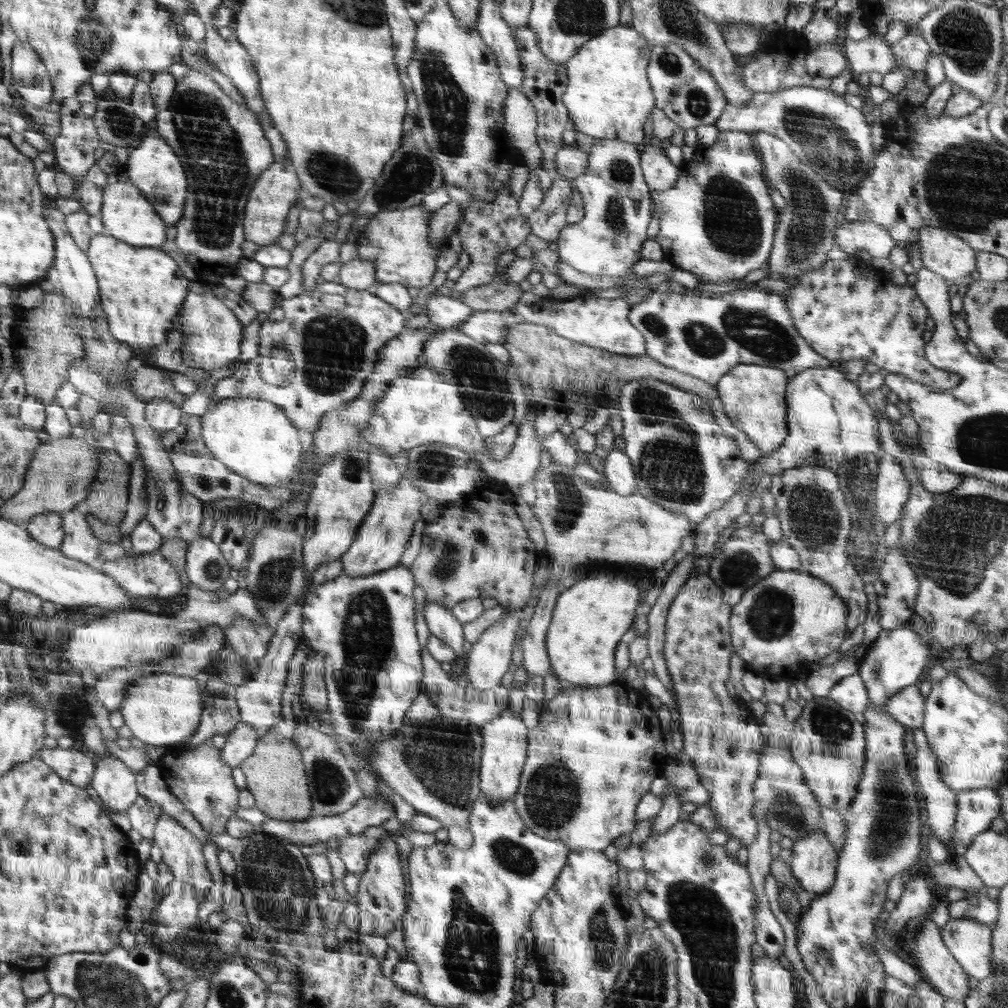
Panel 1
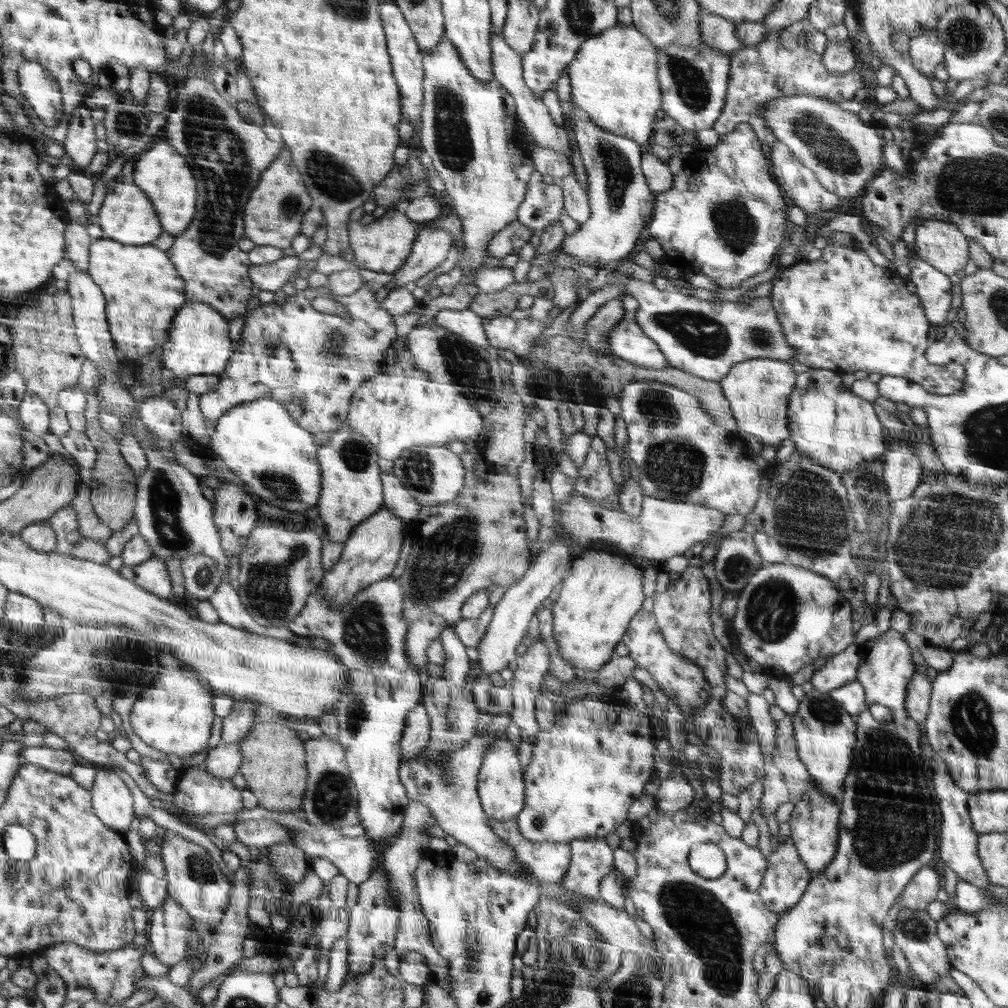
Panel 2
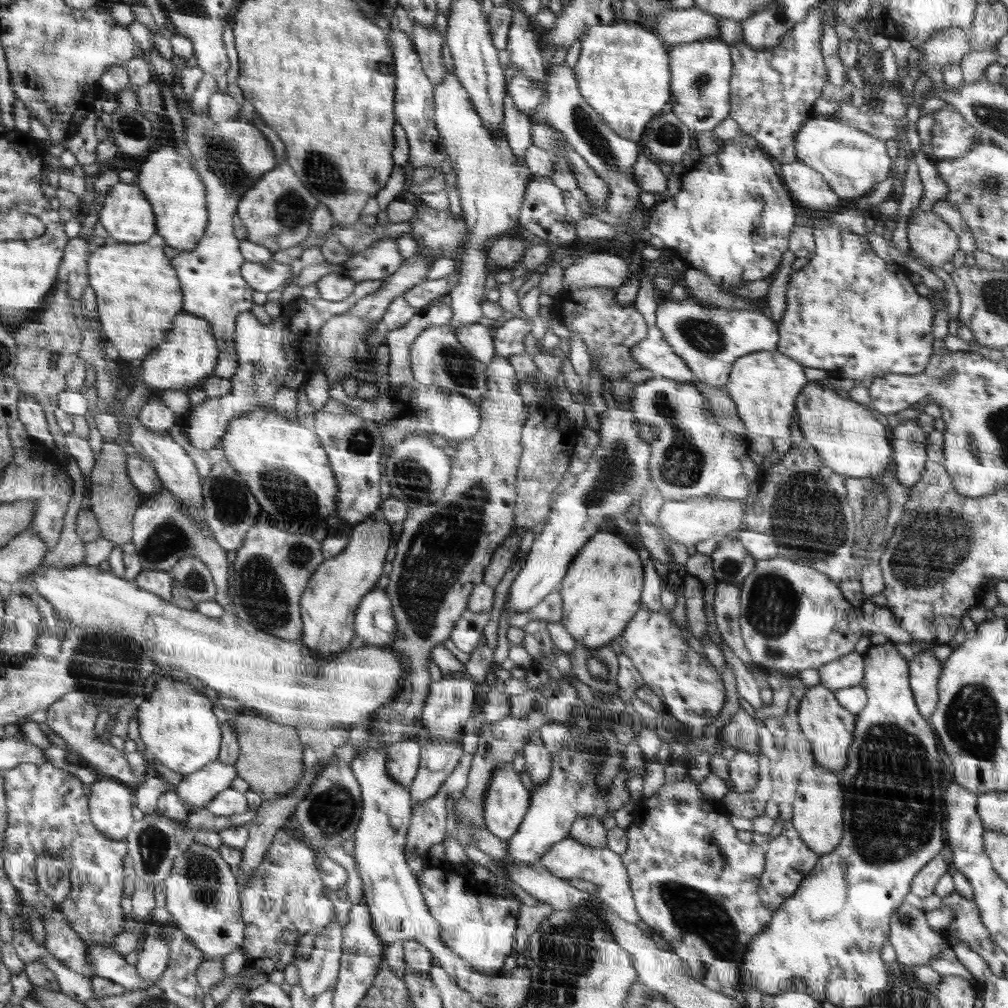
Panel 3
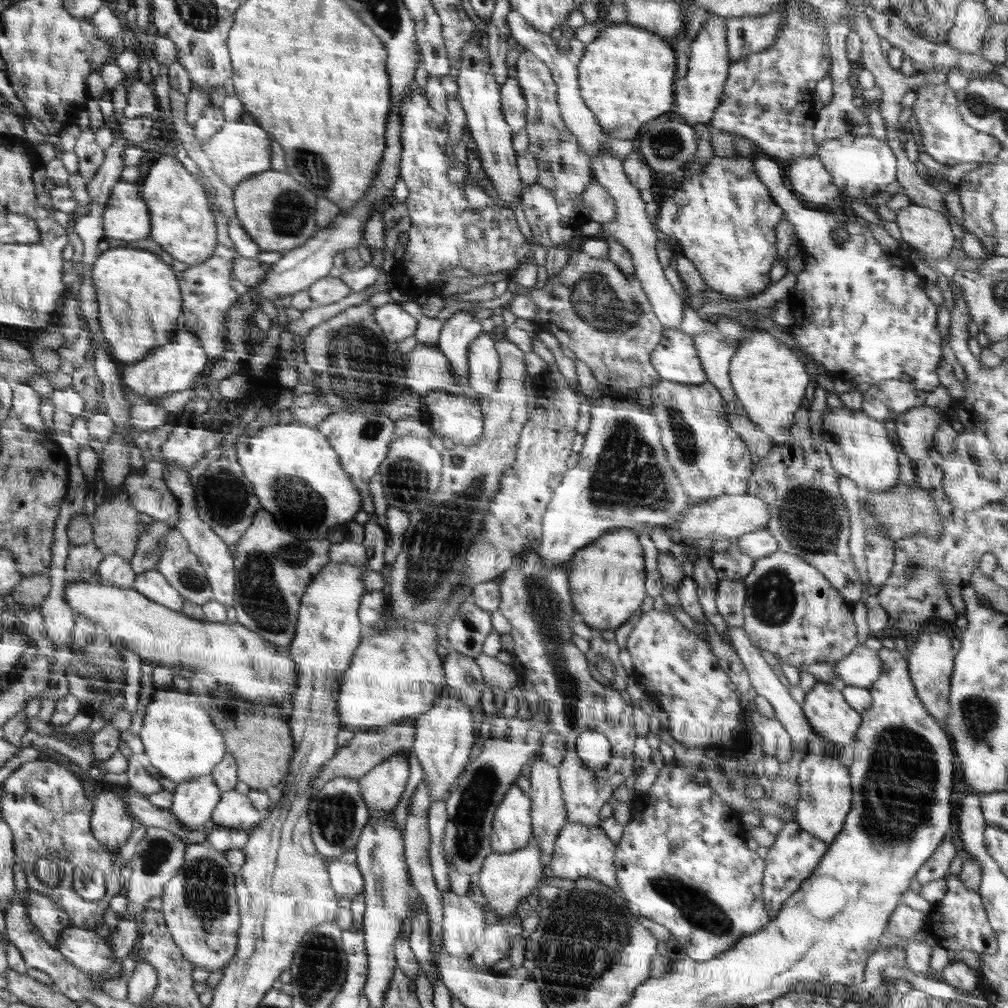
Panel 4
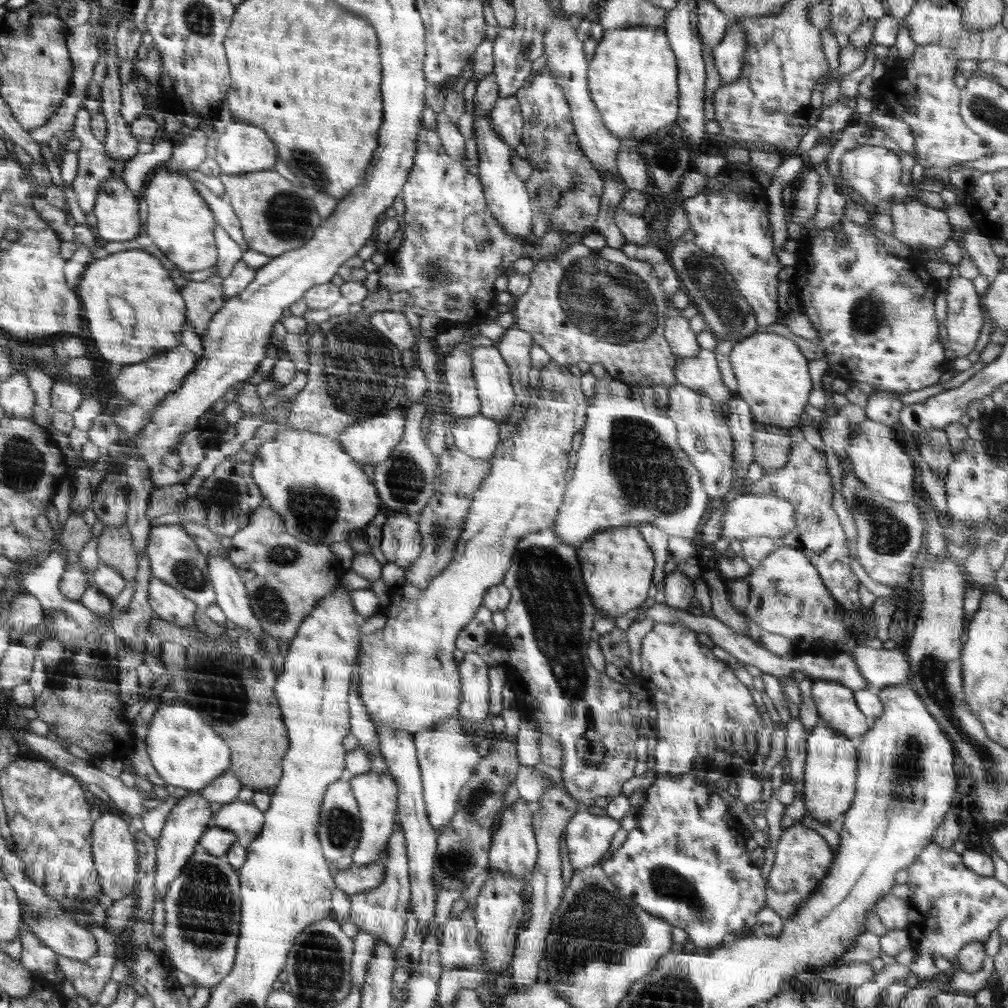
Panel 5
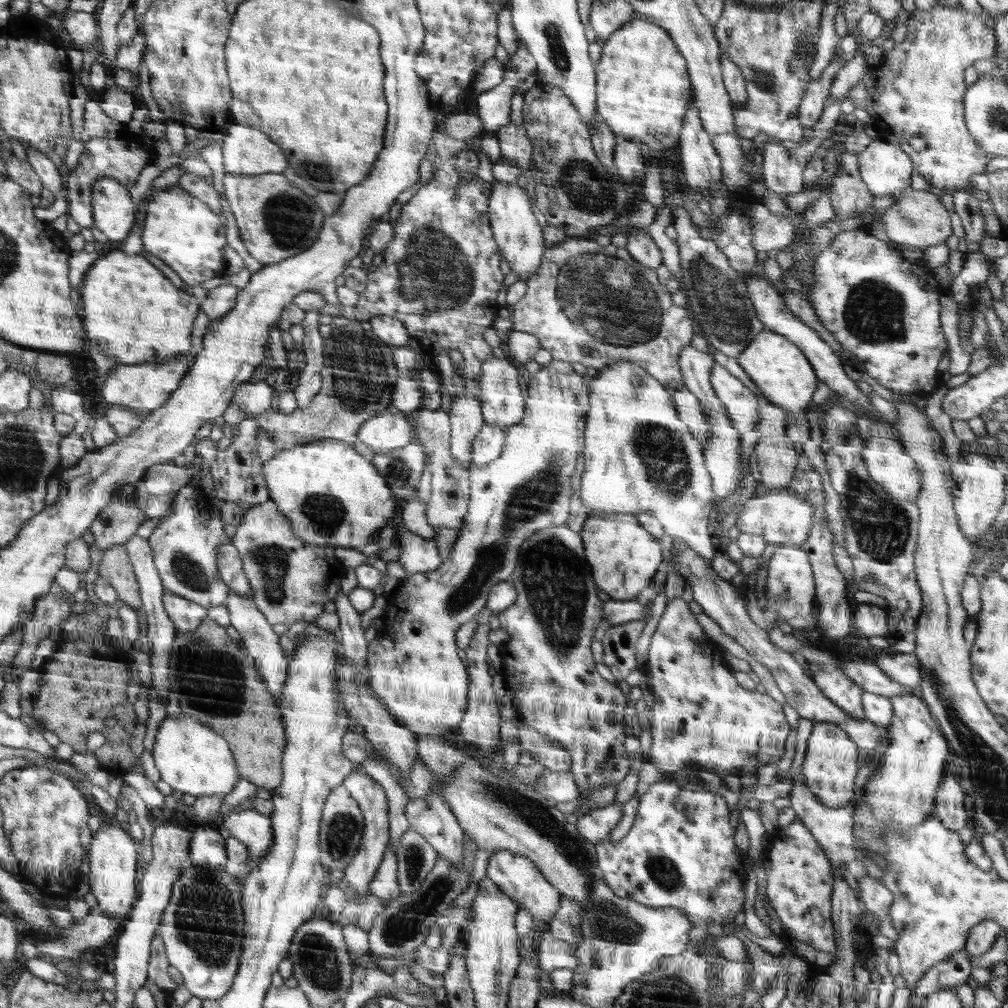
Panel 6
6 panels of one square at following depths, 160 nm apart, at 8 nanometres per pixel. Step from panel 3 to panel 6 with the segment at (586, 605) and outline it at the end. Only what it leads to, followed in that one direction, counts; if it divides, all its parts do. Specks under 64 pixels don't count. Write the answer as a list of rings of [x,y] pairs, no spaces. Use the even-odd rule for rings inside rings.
[[[592,513],[579,534],[582,534],[585,541],[586,558],[589,559],[590,567],[594,568],[594,582],[597,582],[598,588],[608,594],[610,599],[636,599],[650,584],[650,578],[656,574],[662,562],[658,540],[638,523],[636,515]]]

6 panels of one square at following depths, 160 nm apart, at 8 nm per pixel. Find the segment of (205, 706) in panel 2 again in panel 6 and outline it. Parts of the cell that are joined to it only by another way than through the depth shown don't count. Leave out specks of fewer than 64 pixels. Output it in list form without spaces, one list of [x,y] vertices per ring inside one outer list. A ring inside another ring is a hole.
[[[184,714],[176,717],[168,715],[162,720],[156,732],[152,754],[160,780],[183,794],[195,797],[220,795],[224,798],[240,780],[232,747],[226,738],[213,728],[200,724],[198,719]]]

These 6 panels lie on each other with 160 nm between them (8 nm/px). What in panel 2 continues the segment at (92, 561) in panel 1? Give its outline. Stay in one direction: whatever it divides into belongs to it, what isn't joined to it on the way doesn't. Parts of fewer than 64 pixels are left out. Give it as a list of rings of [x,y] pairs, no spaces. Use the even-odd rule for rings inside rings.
[[[64,506],[48,520],[57,536],[57,547],[54,552],[69,555],[70,551],[80,542],[82,538],[80,527],[77,522],[77,512],[72,506]]]

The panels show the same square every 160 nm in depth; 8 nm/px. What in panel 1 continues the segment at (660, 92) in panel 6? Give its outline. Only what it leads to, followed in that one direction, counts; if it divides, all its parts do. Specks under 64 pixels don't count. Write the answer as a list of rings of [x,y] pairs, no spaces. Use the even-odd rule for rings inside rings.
[[[615,26],[586,42],[565,64],[568,83],[562,101],[575,130],[583,132],[587,139],[641,145],[646,136],[644,122],[656,106],[649,82],[650,60],[652,47],[633,27]]]

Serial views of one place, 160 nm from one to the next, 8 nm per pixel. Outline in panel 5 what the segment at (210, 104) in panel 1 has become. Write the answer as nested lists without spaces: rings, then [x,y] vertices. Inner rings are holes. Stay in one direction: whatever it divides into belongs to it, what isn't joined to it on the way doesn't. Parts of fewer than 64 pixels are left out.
[[[232,120],[218,138],[214,158],[222,174],[243,175],[244,173],[257,173],[259,170],[272,169],[280,156],[277,154],[276,144],[261,127],[254,126],[253,123]],[[217,274],[204,282],[188,281],[182,288],[182,296],[186,298],[188,306],[187,327],[193,328],[200,337],[206,332],[216,313],[226,304],[222,293],[222,280]]]

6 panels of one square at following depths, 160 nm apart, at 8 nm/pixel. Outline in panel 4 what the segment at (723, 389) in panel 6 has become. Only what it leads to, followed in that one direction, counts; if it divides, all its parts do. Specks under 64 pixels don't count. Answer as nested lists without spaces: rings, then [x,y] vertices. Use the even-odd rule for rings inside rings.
[[[664,328],[664,336],[651,354],[653,366],[662,379],[685,385],[707,382],[692,337],[683,331]]]

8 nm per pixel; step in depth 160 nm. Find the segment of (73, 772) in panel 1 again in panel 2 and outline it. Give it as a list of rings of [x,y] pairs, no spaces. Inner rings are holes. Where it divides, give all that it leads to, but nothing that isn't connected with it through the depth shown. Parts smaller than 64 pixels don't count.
[[[46,745],[40,747],[24,747],[21,749],[23,763],[32,763],[56,771],[57,774],[68,776],[70,771],[79,764],[73,752],[68,749],[56,749]]]

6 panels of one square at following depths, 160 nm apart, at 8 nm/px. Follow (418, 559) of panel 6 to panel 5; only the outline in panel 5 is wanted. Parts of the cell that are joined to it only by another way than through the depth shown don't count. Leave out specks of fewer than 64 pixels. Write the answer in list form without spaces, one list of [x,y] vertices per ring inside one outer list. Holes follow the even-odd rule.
[[[392,512],[382,526],[380,550],[388,563],[400,566],[404,572],[420,556],[422,547],[417,522],[407,515]]]

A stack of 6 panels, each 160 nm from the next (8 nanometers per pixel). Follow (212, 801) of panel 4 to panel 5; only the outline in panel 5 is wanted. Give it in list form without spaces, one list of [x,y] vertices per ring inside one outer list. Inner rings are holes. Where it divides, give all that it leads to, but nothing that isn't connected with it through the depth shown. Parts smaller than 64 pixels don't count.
[[[188,791],[178,794],[178,801],[167,814],[159,840],[156,842],[156,877],[155,877],[155,900],[163,897],[171,880],[180,874],[183,866],[187,864],[191,856],[199,849],[199,840],[204,831],[209,827],[208,820],[213,812],[208,807],[209,802],[202,796],[200,791]]]

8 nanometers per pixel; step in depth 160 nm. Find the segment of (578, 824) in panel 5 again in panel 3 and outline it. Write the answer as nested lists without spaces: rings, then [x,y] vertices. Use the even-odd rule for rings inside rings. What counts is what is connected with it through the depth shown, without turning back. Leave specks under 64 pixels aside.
[[[567,836],[565,840],[557,842],[544,854],[540,864],[543,864],[548,872],[558,878],[578,877],[593,882],[599,888],[596,895],[622,920],[630,924],[636,924],[640,920],[640,914],[638,914],[636,902],[633,899],[632,887],[629,885],[628,868],[622,862],[621,855],[608,847],[589,846],[589,844],[582,844],[577,839]]]

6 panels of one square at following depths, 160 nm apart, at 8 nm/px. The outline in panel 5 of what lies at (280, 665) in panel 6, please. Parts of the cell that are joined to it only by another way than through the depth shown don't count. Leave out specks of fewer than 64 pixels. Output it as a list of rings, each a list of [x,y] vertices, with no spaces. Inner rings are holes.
[[[214,556],[207,558],[207,572],[216,591],[216,604],[225,618],[238,627],[238,631],[252,633],[257,639],[264,634],[260,623],[250,608],[249,594],[245,584],[229,559]]]

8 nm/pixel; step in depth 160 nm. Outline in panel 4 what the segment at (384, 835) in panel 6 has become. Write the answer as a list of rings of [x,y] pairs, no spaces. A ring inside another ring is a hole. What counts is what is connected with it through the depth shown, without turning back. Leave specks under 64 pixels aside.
[[[395,753],[377,765],[358,781],[370,817],[385,819],[393,814],[402,798],[410,766],[408,759],[400,753]]]

